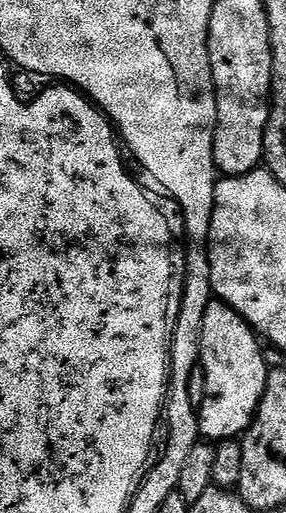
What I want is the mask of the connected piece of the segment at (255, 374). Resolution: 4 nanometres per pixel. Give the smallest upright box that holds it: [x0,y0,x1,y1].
[198,301,270,441]

